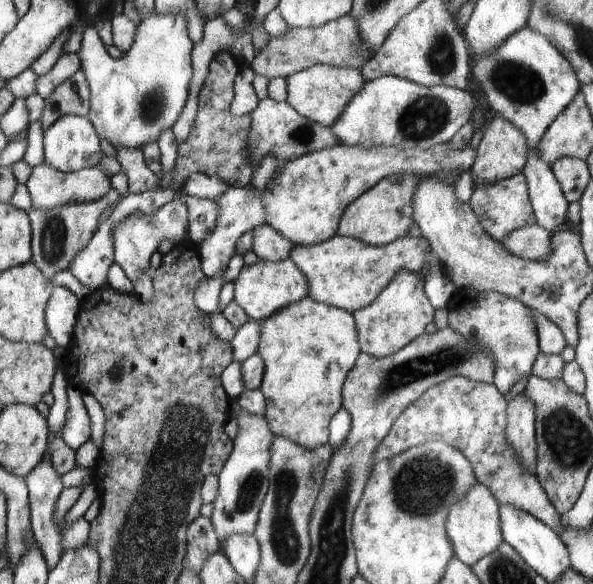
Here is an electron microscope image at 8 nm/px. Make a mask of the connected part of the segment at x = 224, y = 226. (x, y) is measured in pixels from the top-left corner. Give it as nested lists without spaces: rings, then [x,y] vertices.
[[[228,187],[216,200],[218,207],[218,218],[215,222],[215,230],[212,229],[209,235],[200,243],[193,244],[199,254],[201,267],[206,277],[221,277],[221,270],[225,264],[235,254],[235,244],[238,238],[246,231],[252,231],[253,228],[266,224],[265,212],[263,207],[262,193],[254,195],[251,189],[244,187],[235,189]]]

